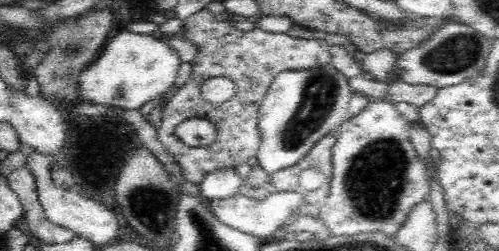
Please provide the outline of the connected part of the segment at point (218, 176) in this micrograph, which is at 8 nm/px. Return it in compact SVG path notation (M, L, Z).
M235 167L219 168L207 173L200 182L200 196L205 201L221 200L237 194L242 180Z

